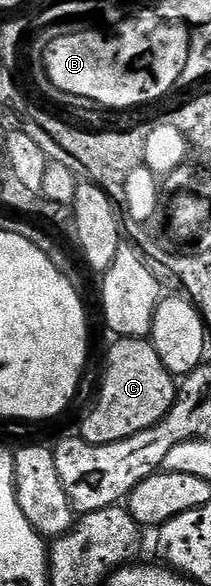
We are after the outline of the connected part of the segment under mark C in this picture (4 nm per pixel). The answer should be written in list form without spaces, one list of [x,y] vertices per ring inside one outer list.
[[[123,338],[116,342],[109,351],[109,364],[101,383],[101,400],[82,421],[79,431],[80,438],[95,445],[123,441],[123,437],[154,427],[168,413],[179,394],[174,375],[165,368],[163,361],[159,361],[159,353],[152,342]]]

